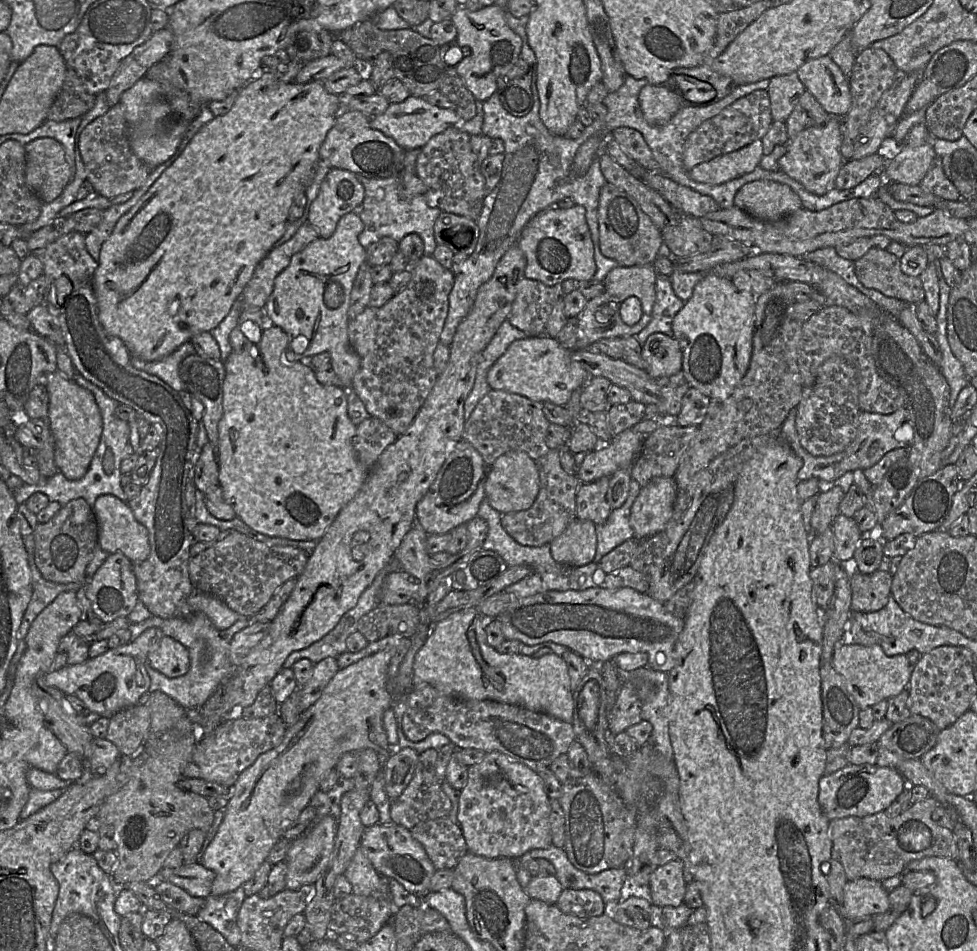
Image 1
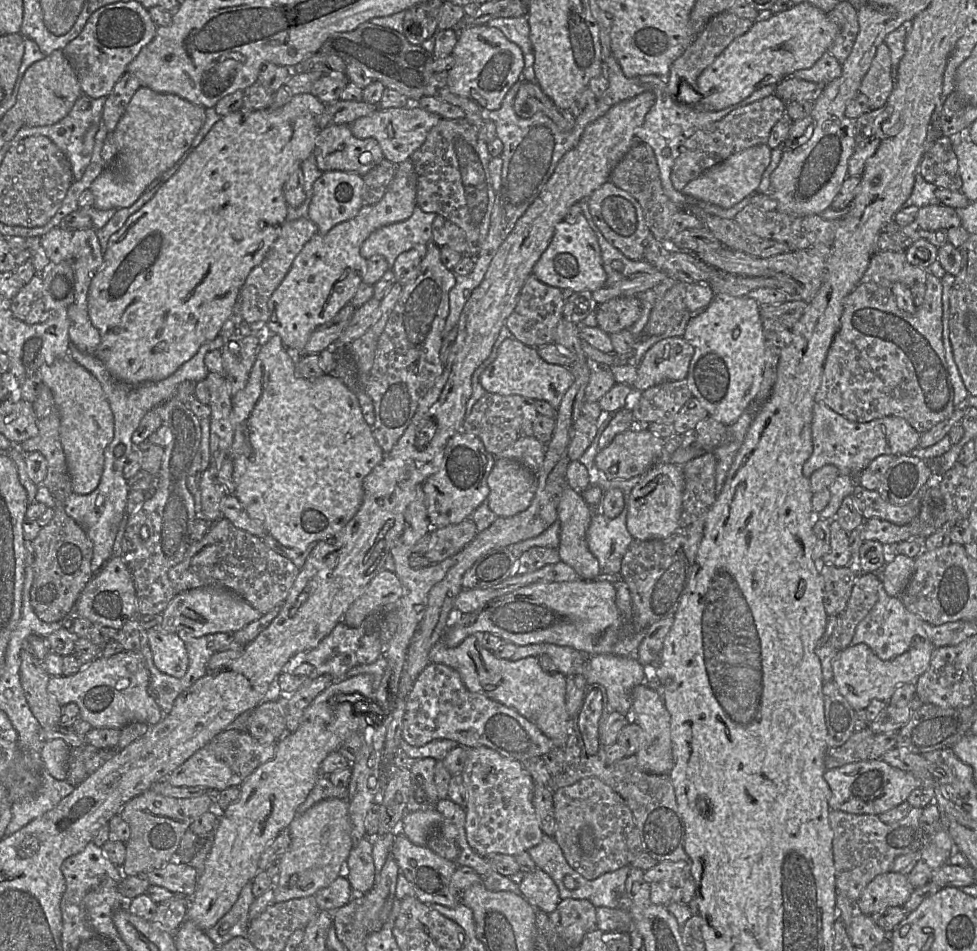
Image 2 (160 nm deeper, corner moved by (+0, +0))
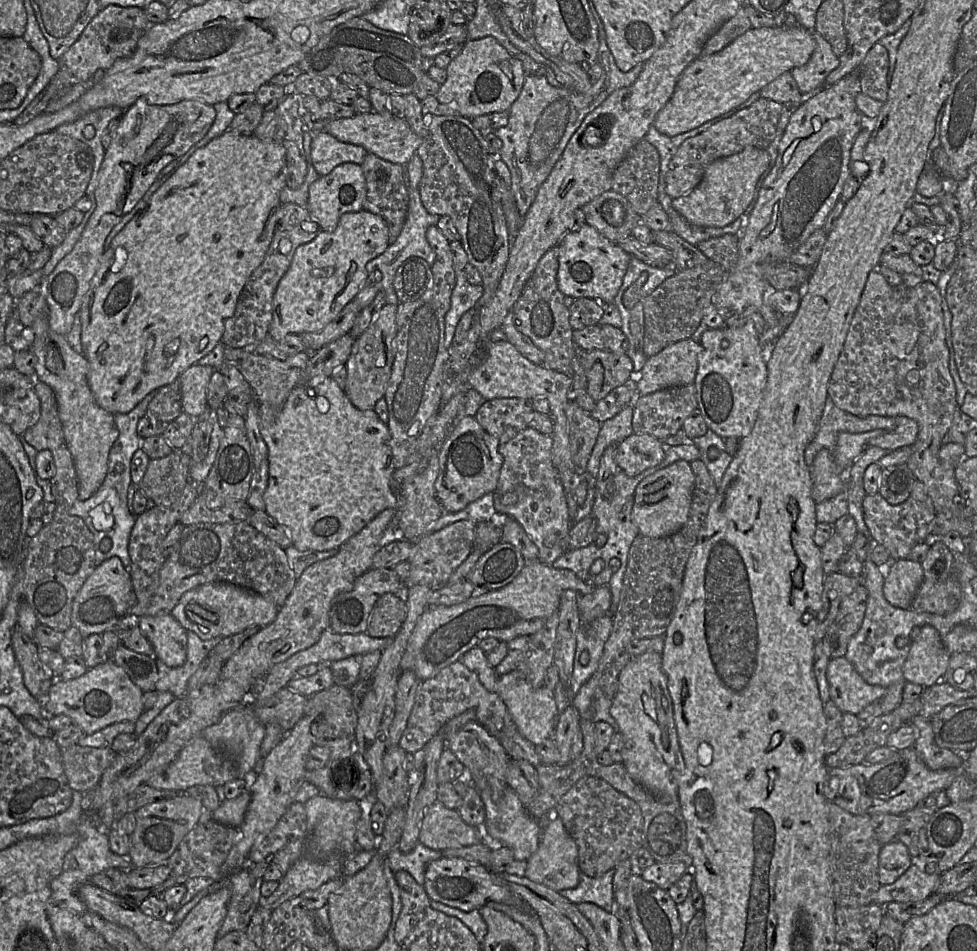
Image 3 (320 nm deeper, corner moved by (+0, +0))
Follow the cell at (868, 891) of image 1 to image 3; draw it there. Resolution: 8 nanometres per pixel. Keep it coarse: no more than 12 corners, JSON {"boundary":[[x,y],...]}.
{"boundary":[[913,864],[873,903],[919,902],[936,892],[941,875]]}

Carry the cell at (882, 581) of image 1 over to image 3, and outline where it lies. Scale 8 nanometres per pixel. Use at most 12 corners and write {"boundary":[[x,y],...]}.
{"boundary":[[863,585],[845,597],[823,638],[830,659],[845,656],[865,616]]}

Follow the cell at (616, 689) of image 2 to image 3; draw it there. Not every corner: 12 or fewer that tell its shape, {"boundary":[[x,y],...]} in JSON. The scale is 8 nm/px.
{"boundary":[[595,676],[572,699],[580,718],[607,722],[615,733],[610,714],[612,700],[604,695]]}

